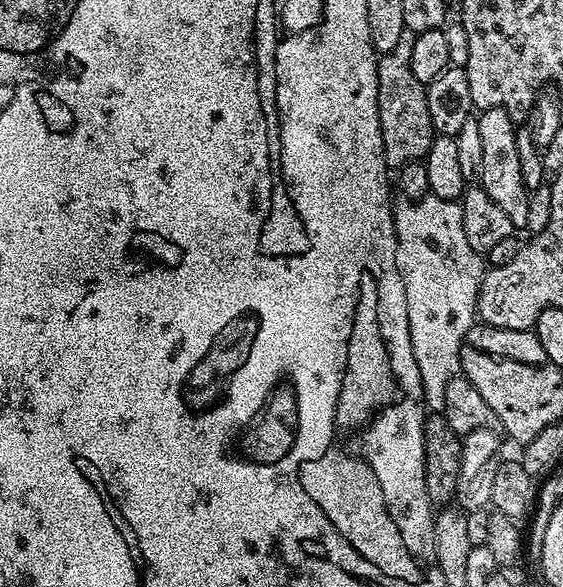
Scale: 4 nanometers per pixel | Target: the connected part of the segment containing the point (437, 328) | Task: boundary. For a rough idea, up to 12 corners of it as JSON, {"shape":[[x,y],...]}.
{"shape":[[458,201],[393,206],[424,404],[441,413],[484,257]]}

